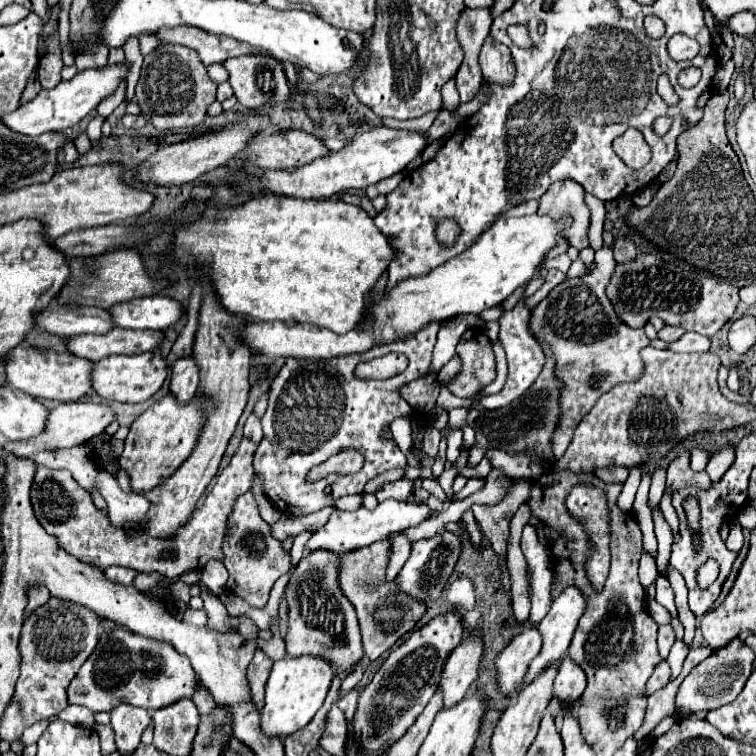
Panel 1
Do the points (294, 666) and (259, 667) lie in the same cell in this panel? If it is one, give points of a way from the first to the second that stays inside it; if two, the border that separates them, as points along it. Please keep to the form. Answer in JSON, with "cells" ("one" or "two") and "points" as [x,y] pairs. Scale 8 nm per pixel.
{"cells":"two","points":[[261,708],[263,707],[263,702],[265,699],[266,683],[268,682],[268,677],[270,676],[273,664],[275,662]]}

